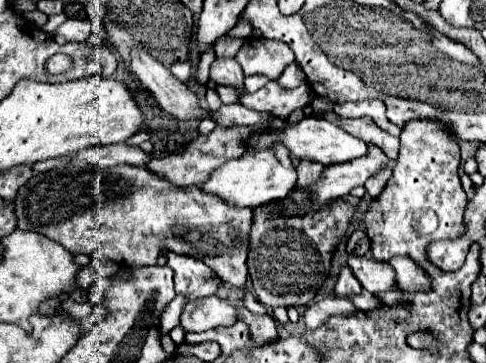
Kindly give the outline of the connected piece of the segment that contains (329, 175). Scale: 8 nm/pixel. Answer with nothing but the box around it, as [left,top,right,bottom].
[311,144,391,208]

